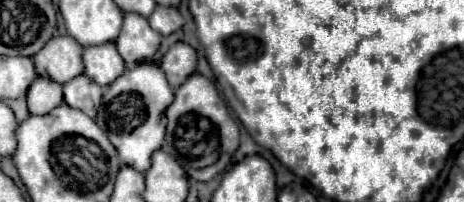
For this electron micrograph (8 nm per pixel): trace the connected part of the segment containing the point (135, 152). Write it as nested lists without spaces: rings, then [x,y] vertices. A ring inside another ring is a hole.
[[[153,62],[137,64],[103,90],[97,122],[127,166],[133,166],[139,172],[149,170],[151,154],[159,150],[165,140],[165,110],[169,108],[169,102],[173,102],[173,90],[169,88],[165,72]]]

